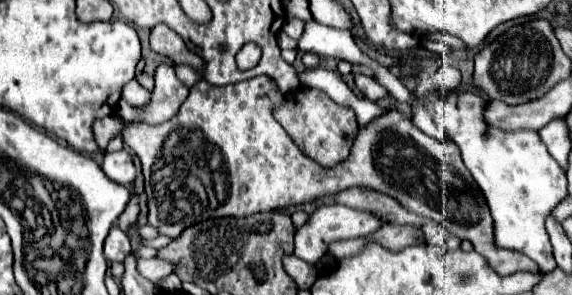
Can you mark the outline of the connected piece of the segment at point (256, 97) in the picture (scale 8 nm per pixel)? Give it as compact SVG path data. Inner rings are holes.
M164 24L150 30L150 46L174 64L186 64L200 72L200 80L190 88L188 98L174 118L162 126L128 122L122 128L124 142L142 162L150 210L148 224L160 234L178 238L184 228L216 216L250 216L300 206L314 198L326 198L362 186L388 194L410 212L432 218L458 238L470 240L474 250L502 276L538 272L536 262L524 254L494 246L486 198L460 160L460 150L454 142L428 138L402 112L388 110L374 122L358 128L346 160L326 168L306 156L274 118L274 110L284 102L284 94L272 78L254 76L238 84L212 86L204 78L205 62ZM382 132L386 138L380 150L376 150L376 134Z

